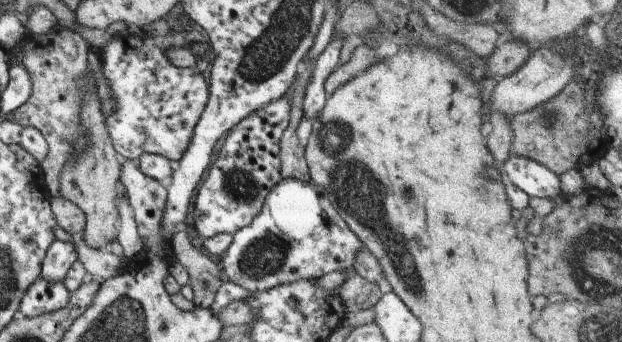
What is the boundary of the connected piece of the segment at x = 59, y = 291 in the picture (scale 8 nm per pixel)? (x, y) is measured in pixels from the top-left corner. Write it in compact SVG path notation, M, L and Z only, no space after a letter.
M38 277L26 289L19 304L18 315L37 317L54 312L68 304L70 295L71 293L63 281L48 282L45 281L45 278Z

